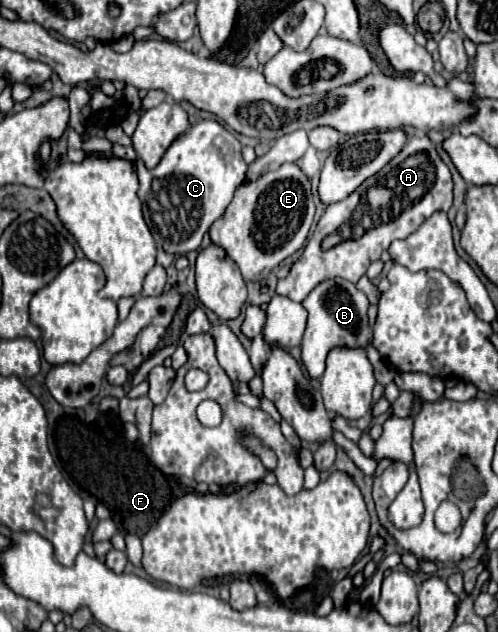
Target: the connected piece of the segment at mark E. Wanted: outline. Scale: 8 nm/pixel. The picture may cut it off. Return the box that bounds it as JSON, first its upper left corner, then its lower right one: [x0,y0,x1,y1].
[208,164,314,280]

